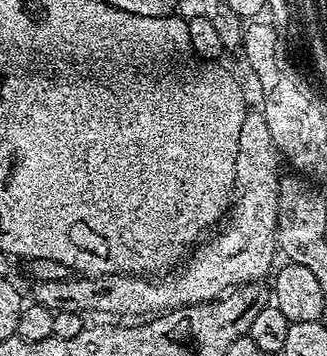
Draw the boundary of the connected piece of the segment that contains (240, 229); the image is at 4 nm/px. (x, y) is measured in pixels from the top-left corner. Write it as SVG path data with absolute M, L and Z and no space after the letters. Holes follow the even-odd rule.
M247 113L246 119L240 124L234 169L236 201L229 215L230 226L223 225L211 242L203 241L197 247L198 255L177 271L179 274L175 276L174 282L166 282L163 286L152 282L148 286L142 286L142 276L137 282L103 282L98 276L98 286L90 286L90 276L74 276L74 286L70 286L70 298L65 305L70 310L79 312L89 312L94 306L98 306L98 312L108 312L111 316L118 310L136 310L140 316L154 316L159 312L169 311L169 306L197 306L200 302L211 302L213 298L220 298L234 287L243 286L245 282L265 279L265 274L269 275L275 269L274 250L276 254L278 246L278 158L280 159L280 151L269 135L264 114ZM106 290L110 290L110 294L106 294Z

